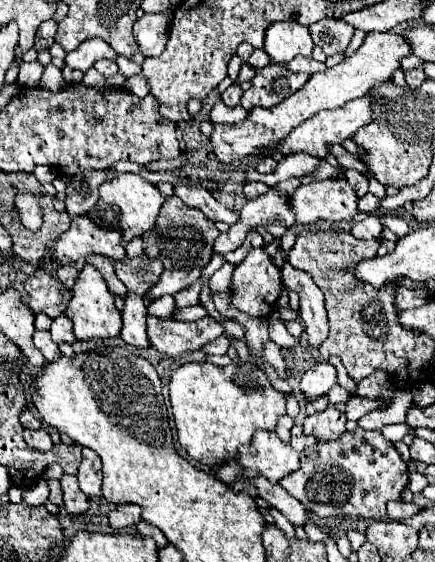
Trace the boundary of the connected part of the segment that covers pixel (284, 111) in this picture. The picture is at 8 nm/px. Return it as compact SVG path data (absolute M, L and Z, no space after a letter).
M390 31L368 33L364 43L358 47L358 51L352 57L346 57L342 63L322 73L310 75L306 85L300 91L296 91L292 97L288 97L284 103L272 109L252 109L250 115L242 123L236 123L236 125L213 123L214 130L210 141L214 145L214 153L218 161L232 163L236 159L244 159L246 155L252 155L256 149L272 147L284 141L284 137L288 137L288 133L296 125L310 119L320 109L342 107L346 101L366 95L376 83L390 81L392 73L400 69L400 61L408 55L412 55L412 45L406 41L404 35L394 35Z

